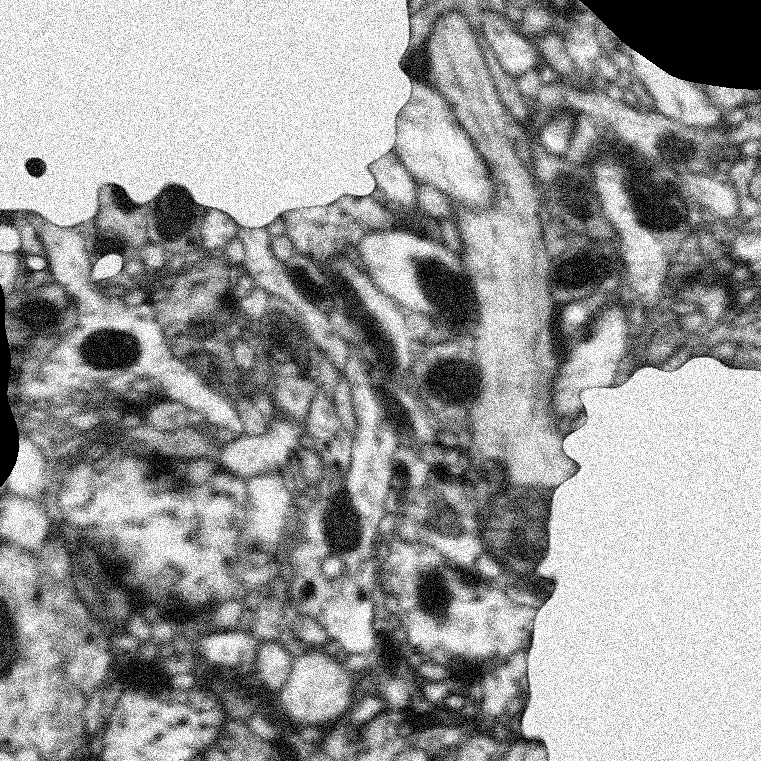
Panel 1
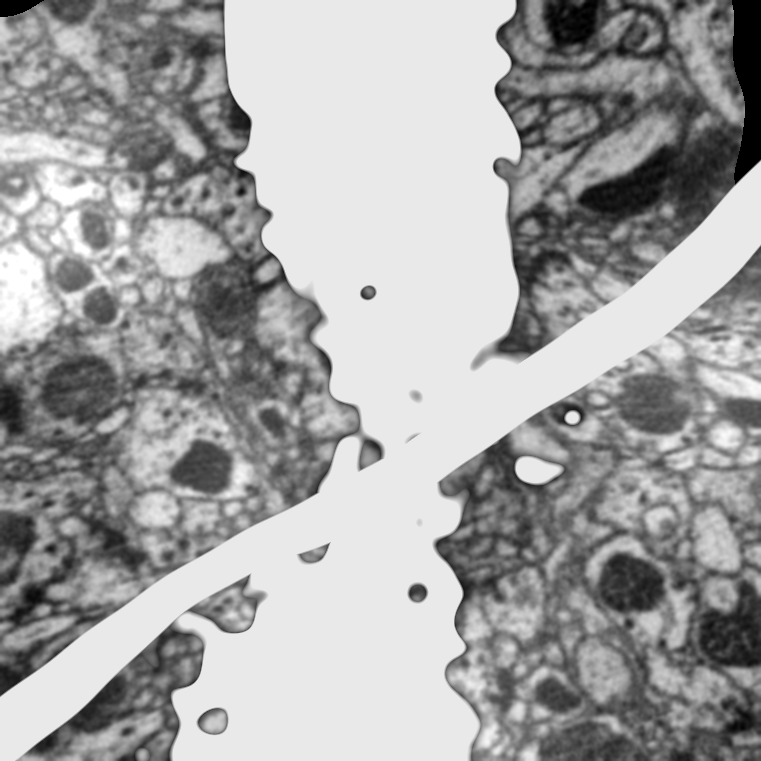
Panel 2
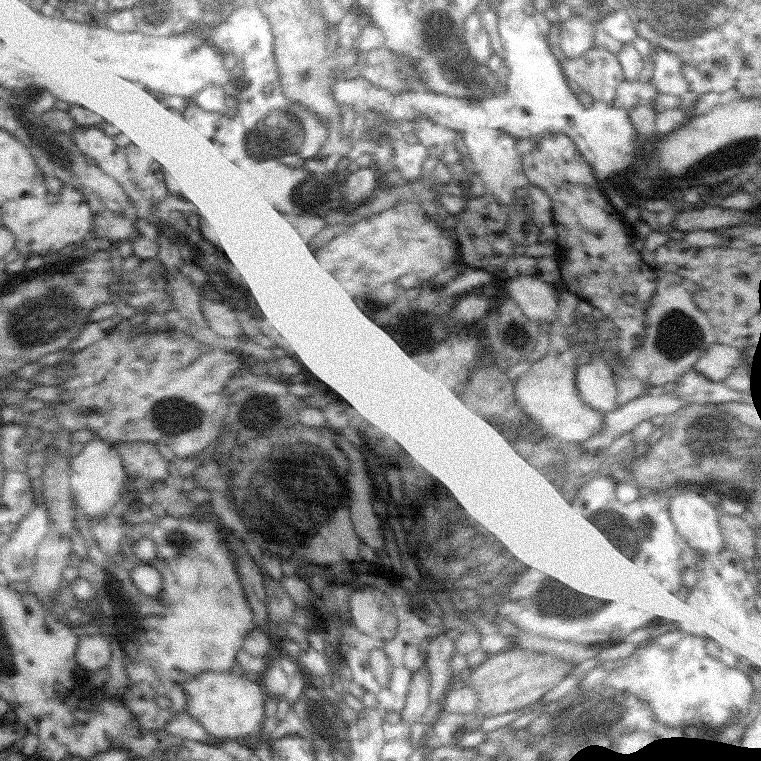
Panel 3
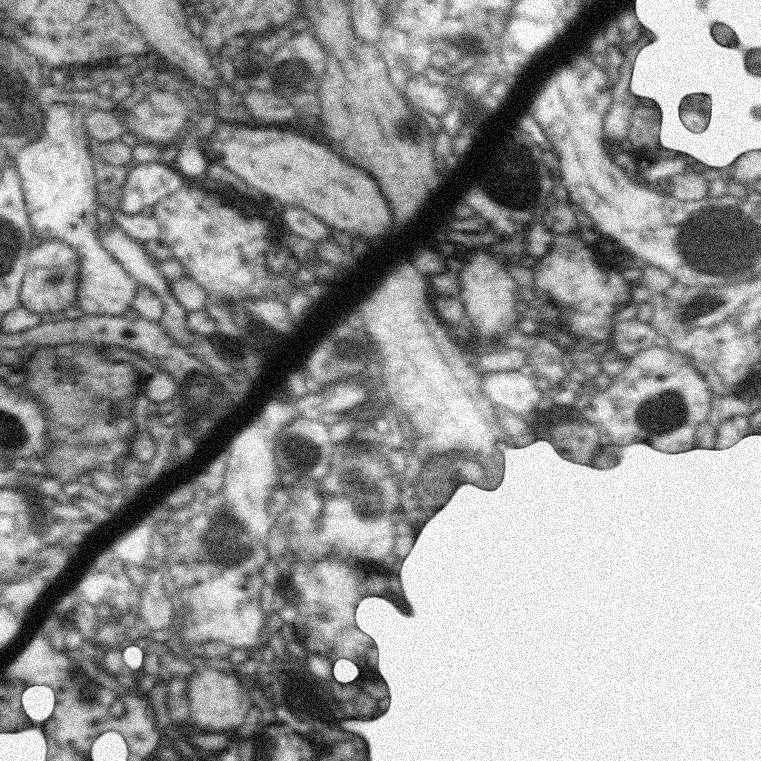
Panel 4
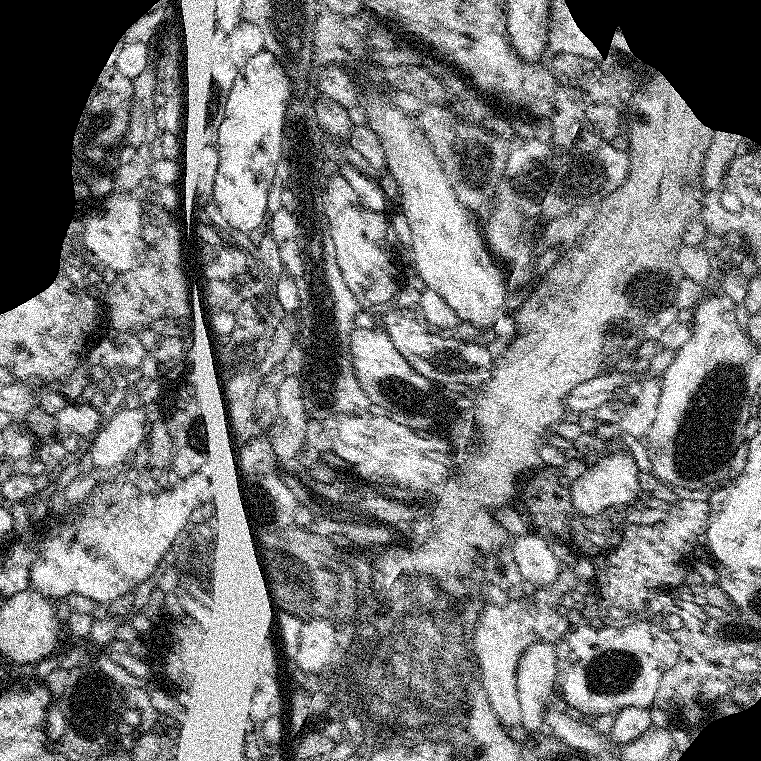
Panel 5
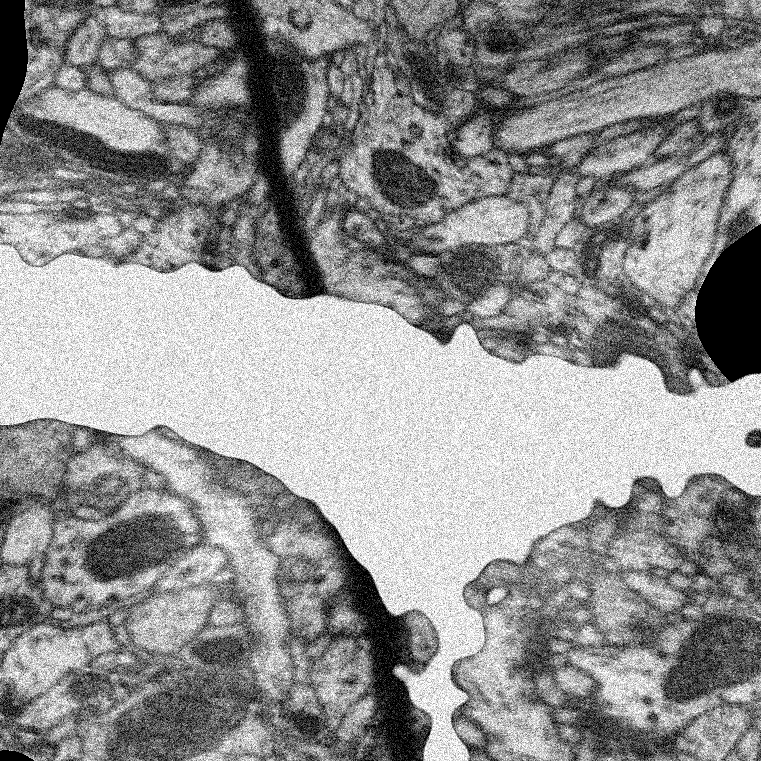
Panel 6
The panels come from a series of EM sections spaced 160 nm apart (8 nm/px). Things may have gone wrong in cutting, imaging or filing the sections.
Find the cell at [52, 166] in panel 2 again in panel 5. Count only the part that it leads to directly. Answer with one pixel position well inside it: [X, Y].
[369, 267]

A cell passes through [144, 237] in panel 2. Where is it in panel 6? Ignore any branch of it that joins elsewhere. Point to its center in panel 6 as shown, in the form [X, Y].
[495, 221]

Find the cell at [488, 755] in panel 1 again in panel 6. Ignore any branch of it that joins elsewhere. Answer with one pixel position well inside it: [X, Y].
[343, 674]

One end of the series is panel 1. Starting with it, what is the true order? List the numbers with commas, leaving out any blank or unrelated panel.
1, 4, 5, 3, 6, 2

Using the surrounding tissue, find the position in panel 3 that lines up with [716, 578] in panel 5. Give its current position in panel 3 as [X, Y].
[652, 200]

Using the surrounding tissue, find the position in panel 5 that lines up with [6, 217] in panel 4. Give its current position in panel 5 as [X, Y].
[223, 83]

